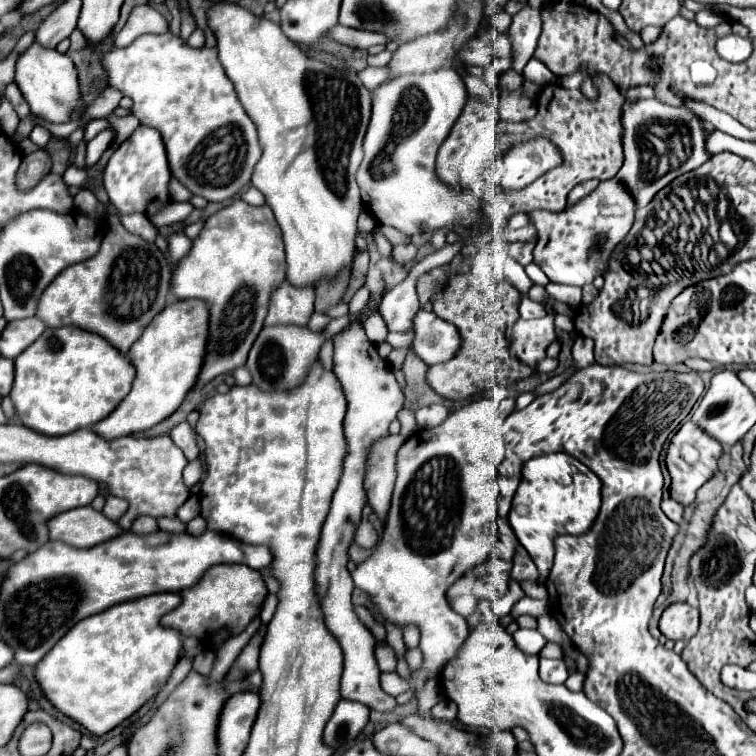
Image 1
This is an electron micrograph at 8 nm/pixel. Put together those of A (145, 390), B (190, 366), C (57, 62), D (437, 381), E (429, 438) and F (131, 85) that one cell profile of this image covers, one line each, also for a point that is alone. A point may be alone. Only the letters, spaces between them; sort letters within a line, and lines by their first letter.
A B
C
D
E
F

